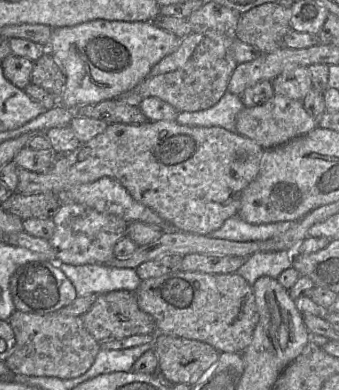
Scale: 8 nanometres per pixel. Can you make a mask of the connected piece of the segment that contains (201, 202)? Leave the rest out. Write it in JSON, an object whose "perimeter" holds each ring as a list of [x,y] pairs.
{"perimeter":[[[176,120],[147,121],[142,124],[114,123],[109,124],[103,133],[97,135],[86,143],[81,143],[74,151],[59,155],[54,166],[45,173],[34,173],[24,169],[18,169],[18,186],[16,192],[24,195],[46,192],[64,194],[72,187],[92,183],[100,178],[108,177],[117,180],[129,192],[134,200],[153,210],[166,223],[169,229],[207,236],[221,228],[228,218],[238,214],[242,193],[258,175],[264,151],[265,150],[260,145],[250,138],[242,136],[237,132],[228,131],[222,127],[186,126],[179,124]]]}

